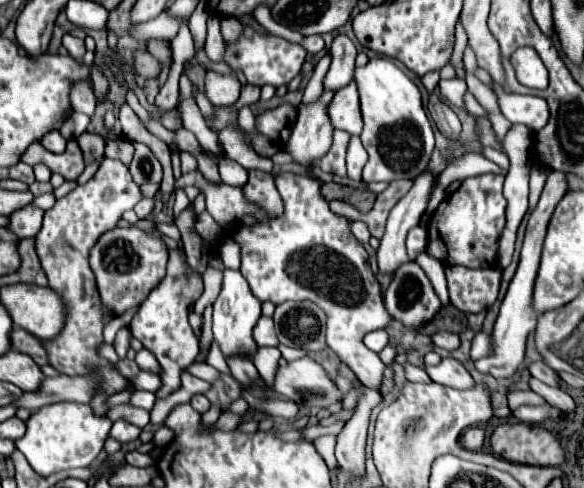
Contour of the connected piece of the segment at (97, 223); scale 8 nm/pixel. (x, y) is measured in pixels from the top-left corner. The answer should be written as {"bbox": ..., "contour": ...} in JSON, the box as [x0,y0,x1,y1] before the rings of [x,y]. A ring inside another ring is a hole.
{"bbox":[35,158,141,416],"contour":[[[105,158],[99,166],[97,174],[83,186],[77,186],[73,192],[58,199],[51,210],[45,212],[43,228],[35,238],[35,250],[41,262],[41,268],[49,280],[49,286],[63,296],[67,302],[67,324],[63,332],[55,336],[55,340],[41,340],[47,350],[49,364],[67,376],[103,376],[107,380],[107,392],[103,396],[95,396],[89,404],[97,416],[107,414],[105,402],[109,396],[123,392],[129,384],[125,376],[115,370],[115,364],[101,358],[97,348],[105,342],[103,340],[103,312],[101,312],[101,298],[97,292],[95,276],[89,268],[89,252],[99,240],[99,236],[107,230],[113,230],[121,220],[125,210],[131,210],[141,200],[139,186],[131,180],[129,168],[115,158]]]}

